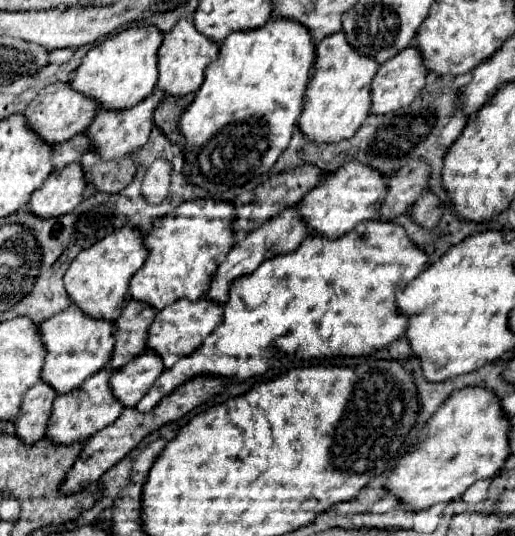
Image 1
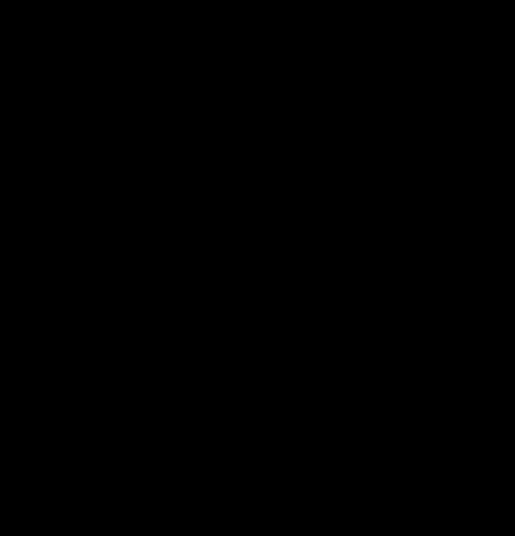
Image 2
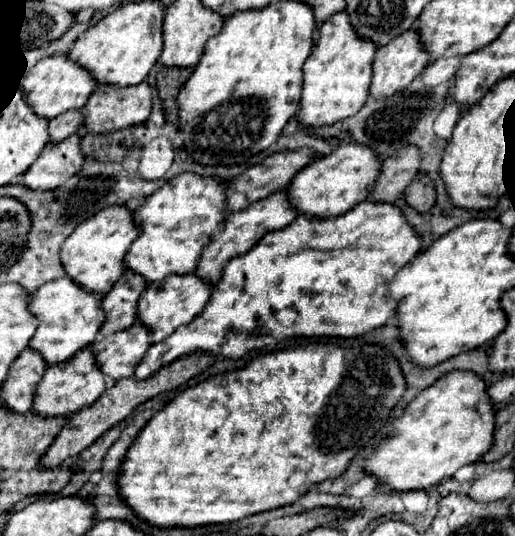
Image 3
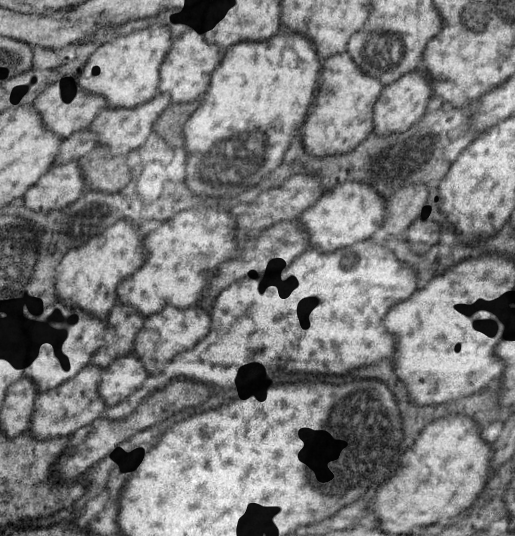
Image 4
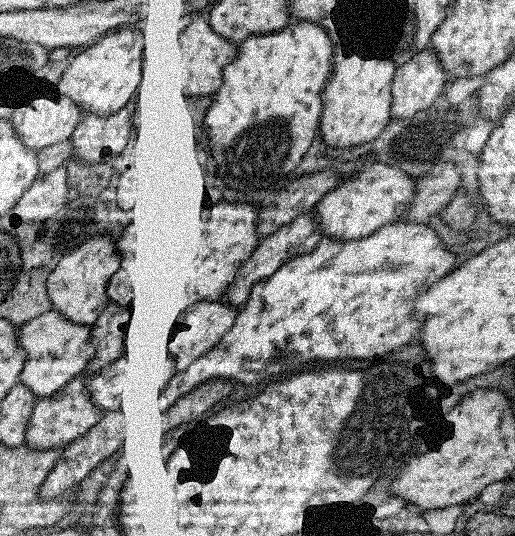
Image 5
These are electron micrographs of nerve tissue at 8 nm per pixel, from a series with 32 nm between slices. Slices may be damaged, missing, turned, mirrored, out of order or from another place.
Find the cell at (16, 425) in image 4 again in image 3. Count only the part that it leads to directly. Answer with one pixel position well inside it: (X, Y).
(16, 395)

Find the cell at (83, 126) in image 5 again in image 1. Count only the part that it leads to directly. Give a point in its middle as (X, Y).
(115, 133)

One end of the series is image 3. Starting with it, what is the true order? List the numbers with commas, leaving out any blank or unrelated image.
3, 5, 1, 4

